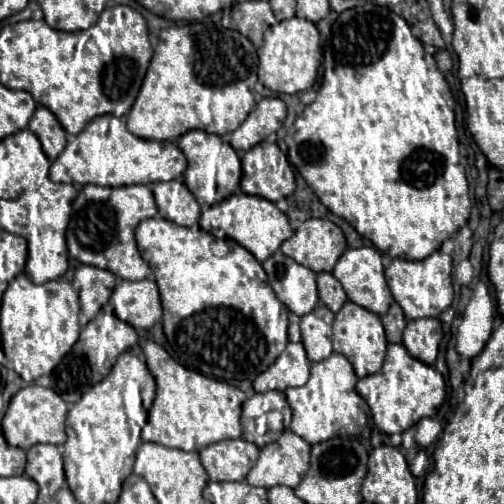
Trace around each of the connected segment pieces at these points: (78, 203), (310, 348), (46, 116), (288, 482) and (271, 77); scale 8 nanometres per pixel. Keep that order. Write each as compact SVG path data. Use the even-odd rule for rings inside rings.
M88 184L82 188L82 192L72 204L72 218L66 230L68 252L78 262L110 270L112 274L124 280L150 278L152 270L138 252L134 230L142 220L154 218L156 214L158 214L156 202L148 186L136 184L136 186L104 188Z
M322 302L300 320L302 344L306 348L308 360L318 362L332 354L332 322L334 312Z
M38 106L28 128L38 136L40 144L42 144L42 150L48 156L48 160L54 162L56 156L66 146L66 132L60 126L60 122L56 120L56 116L48 108Z
M286 430L276 442L266 444L260 450L260 458L258 458L256 466L248 472L246 482L252 486L262 486L262 488L272 488L278 484L296 488L308 470L310 470L310 444L306 440L302 440L300 436L296 436L294 432Z
M290 18L270 26L264 32L264 44L258 50L258 80L272 92L296 94L312 88L322 62L320 34L310 20Z

